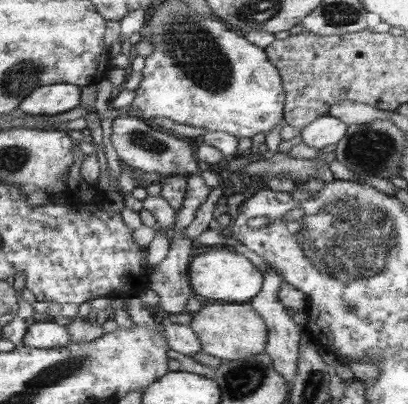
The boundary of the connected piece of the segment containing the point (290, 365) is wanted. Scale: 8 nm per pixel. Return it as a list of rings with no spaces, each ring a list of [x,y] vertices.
[[[266,262],[266,268],[267,270],[264,272],[266,279],[264,280],[262,292],[257,297],[254,297],[250,304],[267,321],[270,335],[267,338],[266,352],[273,358],[274,365],[279,373],[292,385],[296,379],[299,354],[301,353],[300,343],[306,332],[306,328],[305,326],[297,325],[293,321],[293,312],[279,300],[279,291],[283,287],[283,283],[286,283],[283,274],[273,264],[269,264],[269,262]]]

